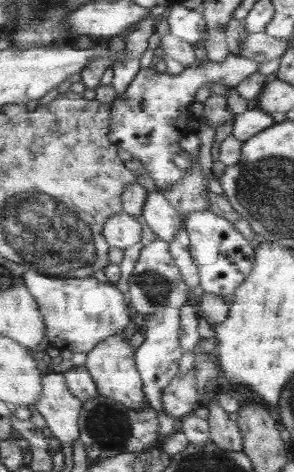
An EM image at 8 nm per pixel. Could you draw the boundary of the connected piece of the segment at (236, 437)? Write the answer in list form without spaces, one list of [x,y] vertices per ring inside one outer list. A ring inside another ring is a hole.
[[[213,393],[207,403],[200,401],[200,406],[210,410],[209,421],[211,441],[228,451],[243,450],[243,435],[237,420],[228,417],[228,413],[218,405],[217,396]]]

